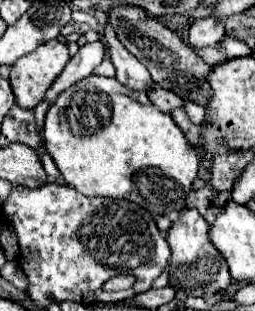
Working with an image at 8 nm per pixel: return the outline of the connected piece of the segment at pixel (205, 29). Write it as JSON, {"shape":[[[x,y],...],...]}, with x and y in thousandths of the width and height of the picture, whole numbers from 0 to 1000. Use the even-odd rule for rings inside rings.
{"shape":[[[796,58],[773,64],[765,77],[741,84],[741,141],[757,154],[820,154],[820,148],[851,148],[875,122],[882,122],[882,77],[843,58]]]}

